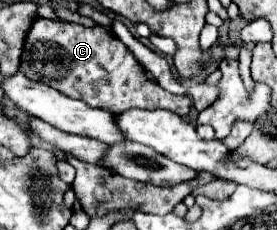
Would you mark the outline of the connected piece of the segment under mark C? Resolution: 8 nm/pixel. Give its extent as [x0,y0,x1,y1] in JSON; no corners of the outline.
[19,17,191,117]

